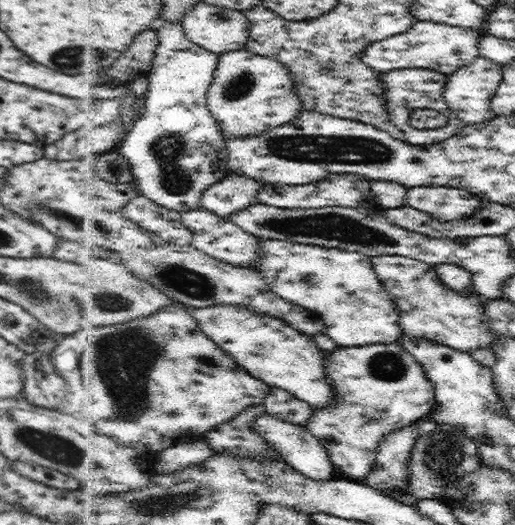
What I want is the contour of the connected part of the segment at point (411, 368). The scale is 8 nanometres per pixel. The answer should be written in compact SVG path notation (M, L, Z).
M402 342L341 346L337 351L328 352L327 359L330 382L335 386L338 402L324 410L316 410L308 428L326 444L340 472L350 480L365 482L373 474L378 463L379 448L387 435L427 417L438 407L436 387L426 367Z

